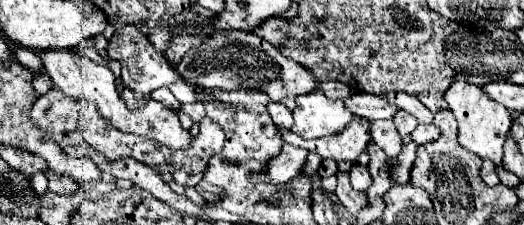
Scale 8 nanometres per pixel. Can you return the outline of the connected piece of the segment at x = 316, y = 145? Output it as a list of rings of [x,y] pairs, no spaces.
[[[353,118],[351,124],[345,126],[343,132],[327,138],[317,138],[317,140],[305,140],[293,132],[281,132],[283,140],[293,144],[293,146],[303,146],[309,152],[317,152],[323,158],[335,158],[337,162],[341,160],[357,160],[357,156],[367,148],[371,136],[371,122],[365,118]]]

